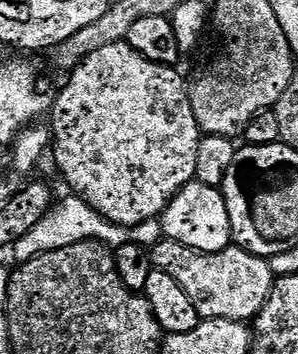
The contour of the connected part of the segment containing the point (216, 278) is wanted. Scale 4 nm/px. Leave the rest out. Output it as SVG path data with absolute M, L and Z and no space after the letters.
M159 240L150 248L151 264L156 269L173 275L185 295L193 299L200 318L229 319L230 321L250 322L259 316L276 283L276 276L271 272L271 262L266 257L258 257L249 251L232 247L216 253L202 253L185 247L176 241Z

